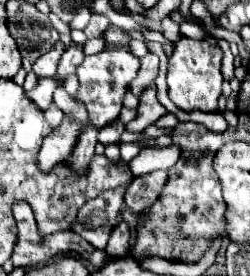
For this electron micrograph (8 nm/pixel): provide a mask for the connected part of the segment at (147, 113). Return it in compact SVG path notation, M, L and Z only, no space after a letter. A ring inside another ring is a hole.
M152 83L144 90L139 97L138 118L132 120L130 124L126 124L128 132L142 132L144 128L154 124L158 118L167 113L157 100L156 84Z

